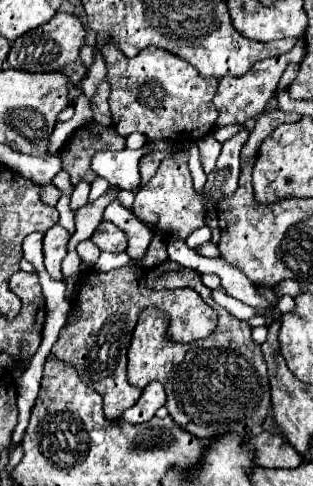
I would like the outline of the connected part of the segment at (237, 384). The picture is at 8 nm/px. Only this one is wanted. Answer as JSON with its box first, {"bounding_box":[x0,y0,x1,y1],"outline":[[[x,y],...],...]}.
{"bounding_box":[128,260,270,440],"outline":[[[172,260],[150,268],[146,274],[146,286],[152,290],[164,290],[164,288],[172,288],[172,286],[188,286],[188,288],[196,290],[202,296],[202,300],[208,302],[218,312],[218,328],[204,340],[180,344],[180,342],[172,342],[166,336],[170,320],[164,312],[144,310],[138,316],[136,328],[132,332],[132,342],[128,348],[128,380],[130,380],[130,384],[138,386],[138,388],[144,388],[152,380],[158,380],[160,384],[164,384],[166,396],[168,396],[166,408],[168,408],[172,420],[182,430],[186,430],[192,436],[202,438],[202,440],[208,440],[212,436],[226,434],[226,432],[248,434],[256,424],[262,424],[268,414],[268,406],[270,406],[270,386],[268,386],[268,374],[266,374],[266,360],[262,356],[260,346],[250,336],[248,322],[234,318],[230,312],[226,312],[222,306],[218,306],[210,296],[210,288],[206,288],[200,282],[200,274],[196,270],[184,268]]]}

